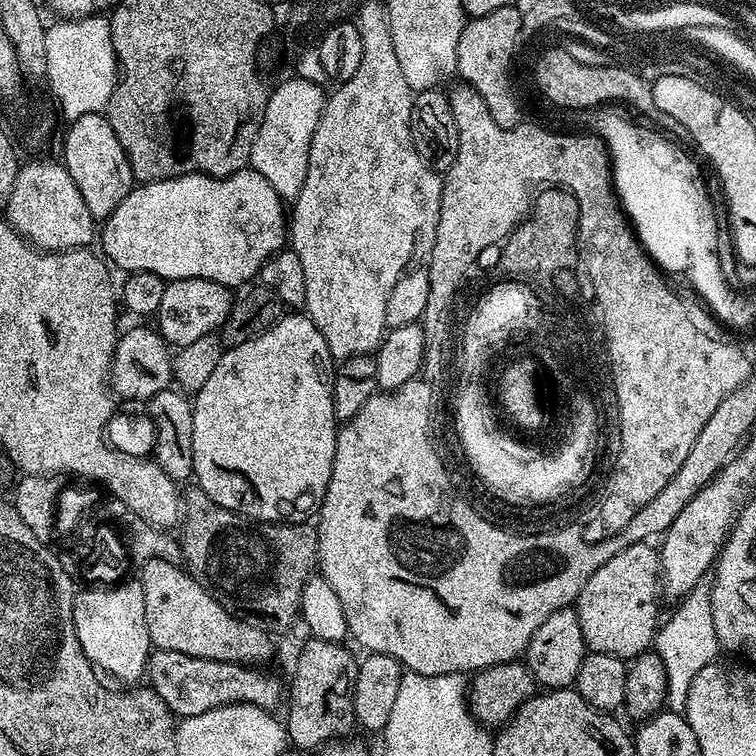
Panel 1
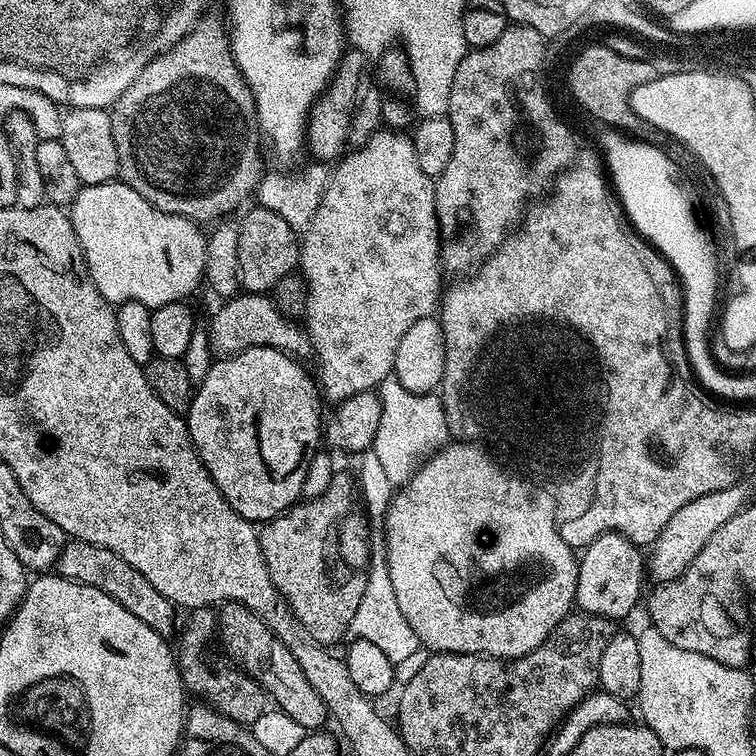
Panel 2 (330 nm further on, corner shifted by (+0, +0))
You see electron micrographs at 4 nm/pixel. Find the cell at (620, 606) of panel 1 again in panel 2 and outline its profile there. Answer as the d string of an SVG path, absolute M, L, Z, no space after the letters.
M737 482L728 488L702 494L702 498L694 498L694 502L686 502L686 506L682 506L682 510L678 510L678 514L670 518L670 522L666 524L656 543L651 545L650 555L646 560L647 575L651 579L653 576L656 584L669 584L670 581L680 577L688 569L690 562L698 558L698 550L702 550L702 546L710 542L710 534L714 534L718 526L730 522L734 514L738 514L746 507L750 497L742 485L743 483Z

